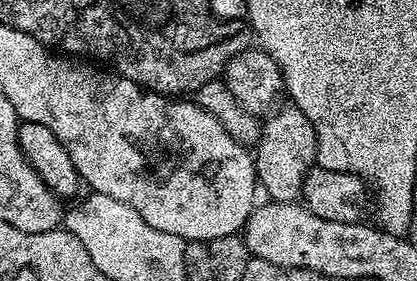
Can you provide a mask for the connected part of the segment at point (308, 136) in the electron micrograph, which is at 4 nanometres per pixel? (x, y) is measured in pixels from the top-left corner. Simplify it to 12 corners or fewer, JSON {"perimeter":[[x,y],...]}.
{"perimeter":[[264,118],[257,180],[269,201],[296,202],[317,159],[311,119]]}

